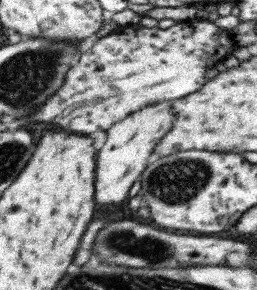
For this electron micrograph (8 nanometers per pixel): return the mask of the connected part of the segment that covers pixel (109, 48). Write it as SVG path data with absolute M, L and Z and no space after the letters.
M196 17L175 23L167 29L158 26L146 28L140 25L120 26L117 30L97 38L90 49L80 54L76 64L70 66L64 75L63 83L40 107L30 111L28 117L22 117L22 123L42 122L58 125L62 130L76 134L88 134L93 131L106 131L110 125L118 123L134 111L144 107L154 107L154 103L170 103L188 93L194 93L204 83L204 73L216 61L226 57L232 47L238 44L231 38L229 31L218 28L214 22Z

